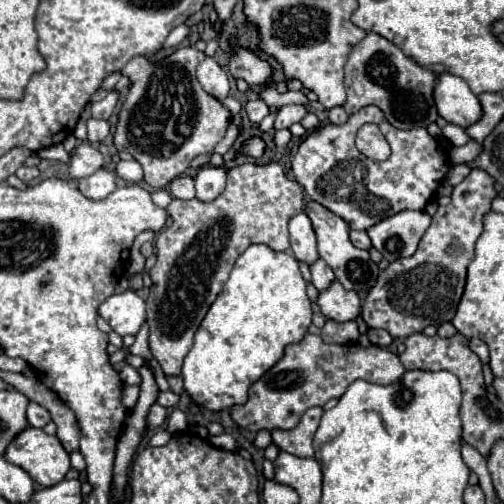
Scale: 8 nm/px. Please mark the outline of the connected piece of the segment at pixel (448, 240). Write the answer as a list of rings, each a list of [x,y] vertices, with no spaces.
[[[473,166],[469,176],[453,188],[451,202],[437,208],[417,252],[411,258],[391,262],[379,274],[361,310],[367,328],[383,328],[393,338],[407,338],[425,326],[441,326],[453,320],[467,282],[467,266],[475,258],[475,242],[483,234],[483,218],[491,212],[491,202],[497,196],[495,178]]]

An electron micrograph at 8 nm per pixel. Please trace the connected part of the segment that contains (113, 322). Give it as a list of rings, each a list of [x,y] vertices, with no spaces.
[[[133,290],[115,292],[99,306],[99,316],[105,318],[119,336],[135,336],[145,322],[145,302]]]

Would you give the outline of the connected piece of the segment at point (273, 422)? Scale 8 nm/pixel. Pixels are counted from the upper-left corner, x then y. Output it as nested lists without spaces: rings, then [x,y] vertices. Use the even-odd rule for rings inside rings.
[[[305,334],[299,344],[291,344],[285,348],[283,358],[263,374],[257,382],[251,384],[249,400],[243,406],[231,406],[231,418],[251,432],[259,430],[273,430],[273,428],[295,428],[301,414],[307,408],[323,406],[331,398],[341,398],[347,386],[353,380],[367,380],[373,384],[395,384],[403,378],[405,368],[397,354],[389,352],[381,346],[339,346],[339,344],[325,344],[321,336]]]

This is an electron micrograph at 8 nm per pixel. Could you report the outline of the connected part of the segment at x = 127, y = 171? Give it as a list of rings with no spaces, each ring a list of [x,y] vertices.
[[[121,160],[119,164],[117,164],[117,176],[119,178],[123,178],[123,180],[127,180],[127,182],[139,182],[141,178],[143,178],[143,168],[141,168],[141,164],[139,162],[135,162],[135,160],[129,160],[129,162],[125,162],[125,160]]]

